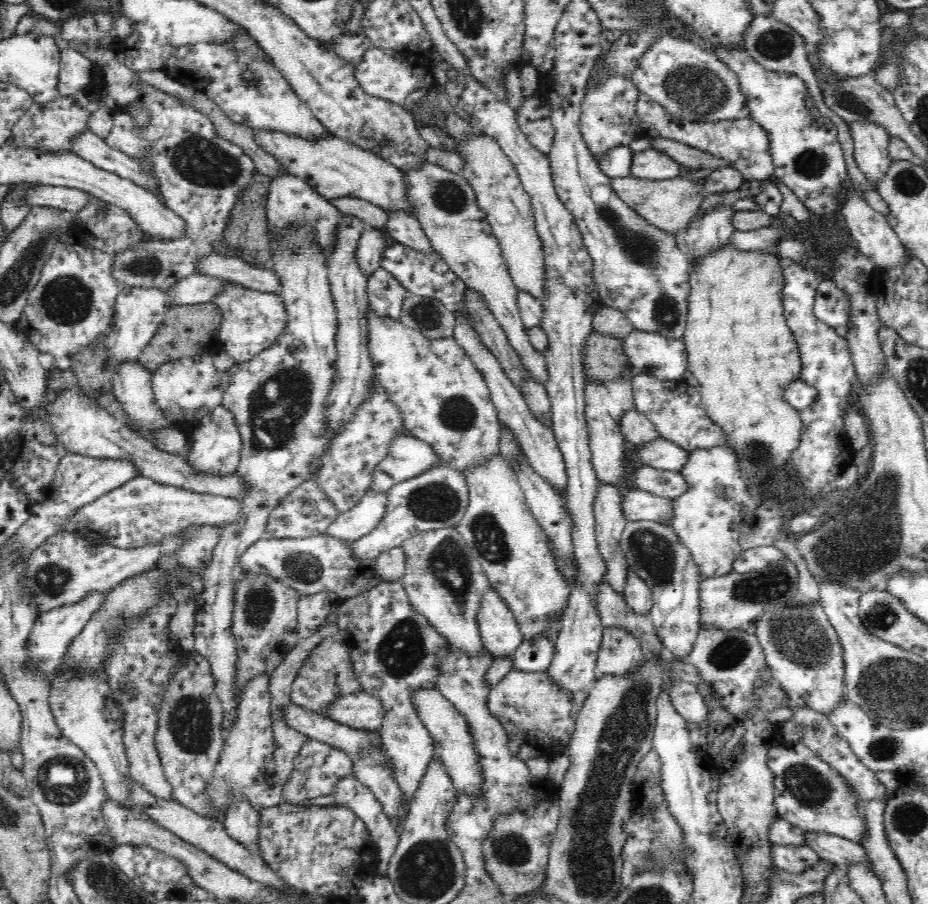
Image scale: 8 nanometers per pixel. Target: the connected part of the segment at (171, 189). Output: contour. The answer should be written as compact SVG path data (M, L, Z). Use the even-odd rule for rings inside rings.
M138 76L139 95L131 104L141 104L148 111L150 122L147 127L136 127L134 117L130 114L115 114L113 127L105 138L108 146L125 152L135 159L146 160L151 154L151 166L155 177L159 181L160 197L162 202L170 208L170 211L179 215L187 223L187 234L184 237L170 241L146 240L141 244L124 250L118 256L114 256L114 279L120 288L156 287L168 291L180 280L185 280L192 274L199 272L202 258L215 253L214 244L223 239L223 233L227 226L229 216L238 200L239 192L244 190L248 183L253 182L254 173L258 173L254 161L236 143L217 135L213 122L194 107L186 107L163 90L142 81Z

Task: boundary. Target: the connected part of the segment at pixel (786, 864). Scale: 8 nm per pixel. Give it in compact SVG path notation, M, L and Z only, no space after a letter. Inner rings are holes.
M774 844L770 848L773 864L784 872L804 872L806 868L812 868L821 860L819 854L810 846L782 846Z

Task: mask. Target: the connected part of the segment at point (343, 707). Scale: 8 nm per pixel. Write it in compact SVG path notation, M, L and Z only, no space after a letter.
M359 691L329 704L327 717L335 722L366 731L382 729L385 709L380 698Z

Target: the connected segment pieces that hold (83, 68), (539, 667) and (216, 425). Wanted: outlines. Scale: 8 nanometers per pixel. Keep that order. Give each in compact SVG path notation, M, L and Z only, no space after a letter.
M59 49L60 70L58 90L62 95L74 96L82 92L93 78L93 62L74 49Z
M540 635L523 639L512 656L516 671L542 672L550 668L554 658L554 640Z
M223 404L205 414L195 422L192 430L192 448L188 452L188 463L198 471L208 475L229 475L237 472L242 452L242 437L234 420L234 413Z

